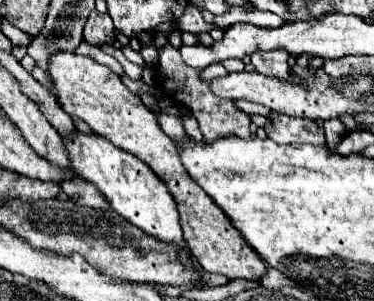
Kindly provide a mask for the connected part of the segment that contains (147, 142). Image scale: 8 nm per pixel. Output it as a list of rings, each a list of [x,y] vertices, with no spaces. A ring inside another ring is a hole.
[[[55,52],[51,54],[47,72],[53,82],[53,92],[59,106],[71,118],[81,118],[95,134],[143,160],[167,184],[179,208],[187,248],[207,272],[227,276],[229,280],[261,280],[265,276],[265,262],[259,260],[255,250],[243,240],[241,232],[231,224],[229,216],[209,198],[209,194],[199,184],[191,180],[181,164],[175,142],[159,128],[155,114],[141,102],[139,96],[131,94],[123,86],[121,78],[113,74],[111,68],[95,62],[89,56],[79,56],[75,52]]]

